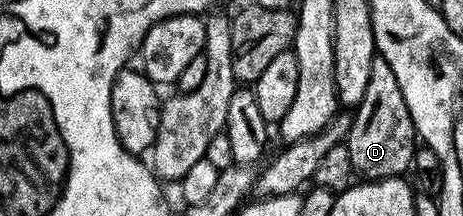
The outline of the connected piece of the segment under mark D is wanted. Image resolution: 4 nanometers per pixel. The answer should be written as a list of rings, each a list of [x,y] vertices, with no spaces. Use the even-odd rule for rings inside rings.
[[[376,56],[371,62],[371,79],[367,82],[367,91],[363,93],[363,102],[359,102],[352,117],[353,125],[347,145],[354,173],[365,182],[404,177],[412,169],[419,137],[407,110],[407,102],[403,102],[403,90],[399,90],[399,82],[382,56]]]

